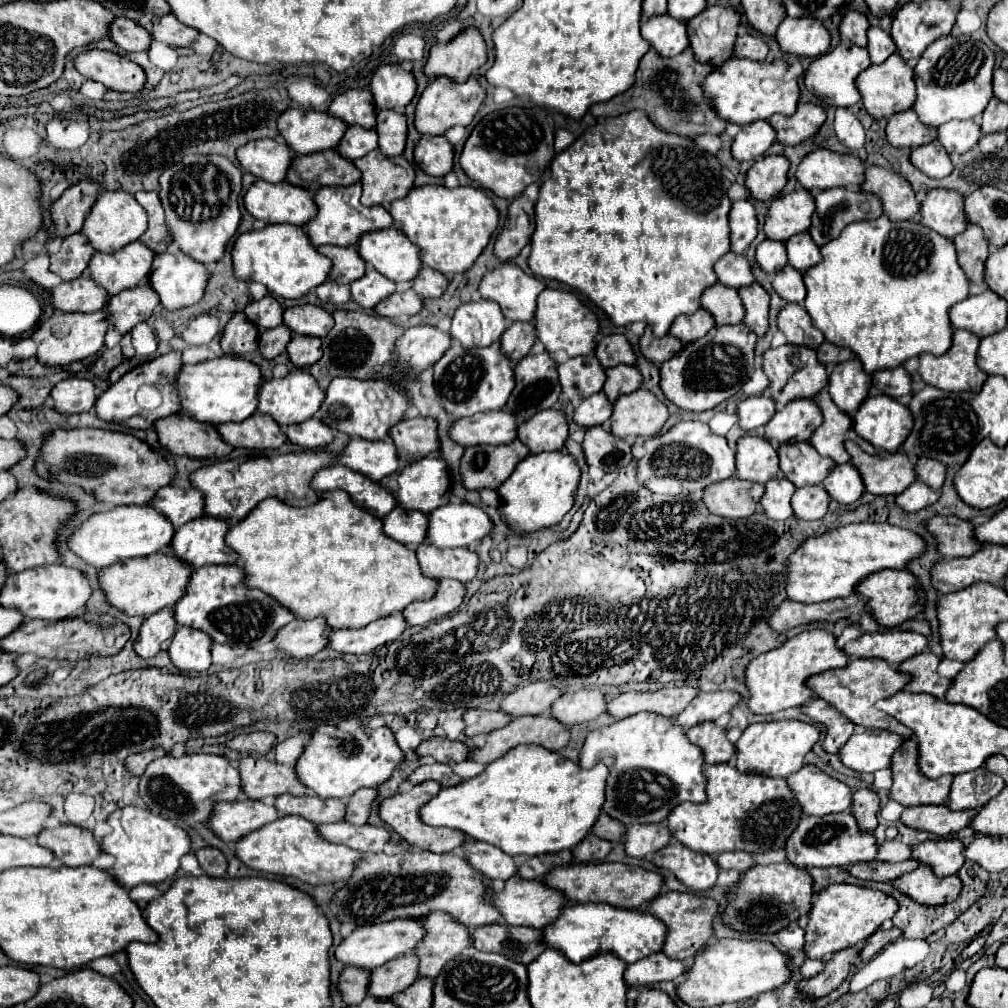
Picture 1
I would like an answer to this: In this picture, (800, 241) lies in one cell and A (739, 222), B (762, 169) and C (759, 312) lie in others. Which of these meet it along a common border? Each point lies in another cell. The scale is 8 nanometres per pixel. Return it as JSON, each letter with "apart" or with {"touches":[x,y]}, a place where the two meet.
{"A":"apart","B":"apart","C":"apart"}

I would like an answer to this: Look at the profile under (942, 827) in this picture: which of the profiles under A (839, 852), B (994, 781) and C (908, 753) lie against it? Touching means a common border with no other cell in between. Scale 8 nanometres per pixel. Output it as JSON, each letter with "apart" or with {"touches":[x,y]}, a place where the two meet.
{"A":"apart","B":{"touches":[960,809]},"C":{"touches":[926,804]}}

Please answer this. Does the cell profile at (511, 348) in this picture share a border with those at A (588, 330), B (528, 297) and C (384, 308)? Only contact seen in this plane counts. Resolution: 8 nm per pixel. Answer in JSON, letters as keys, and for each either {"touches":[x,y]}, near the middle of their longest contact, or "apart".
{"A":{"touches":[534,329]},"B":{"touches":[519,321]},"C":"apart"}

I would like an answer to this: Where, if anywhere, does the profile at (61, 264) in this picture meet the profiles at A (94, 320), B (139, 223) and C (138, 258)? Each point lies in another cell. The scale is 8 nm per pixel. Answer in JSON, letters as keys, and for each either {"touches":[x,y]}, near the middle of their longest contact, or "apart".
{"A":"apart","B":{"touches":[87,241]},"C":{"touches":[88,262]}}

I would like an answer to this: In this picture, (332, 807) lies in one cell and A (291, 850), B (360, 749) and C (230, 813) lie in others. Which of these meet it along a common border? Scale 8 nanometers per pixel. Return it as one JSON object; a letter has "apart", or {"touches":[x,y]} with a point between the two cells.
{"A":{"touches":[302,817]},"B":{"touches":[327,797]},"C":{"touches":[277,809]}}

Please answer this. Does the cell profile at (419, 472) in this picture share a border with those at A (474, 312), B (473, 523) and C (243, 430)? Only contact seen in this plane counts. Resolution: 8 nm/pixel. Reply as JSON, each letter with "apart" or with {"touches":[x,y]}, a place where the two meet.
{"A":"apart","B":{"touches":[437,507]},"C":"apart"}

